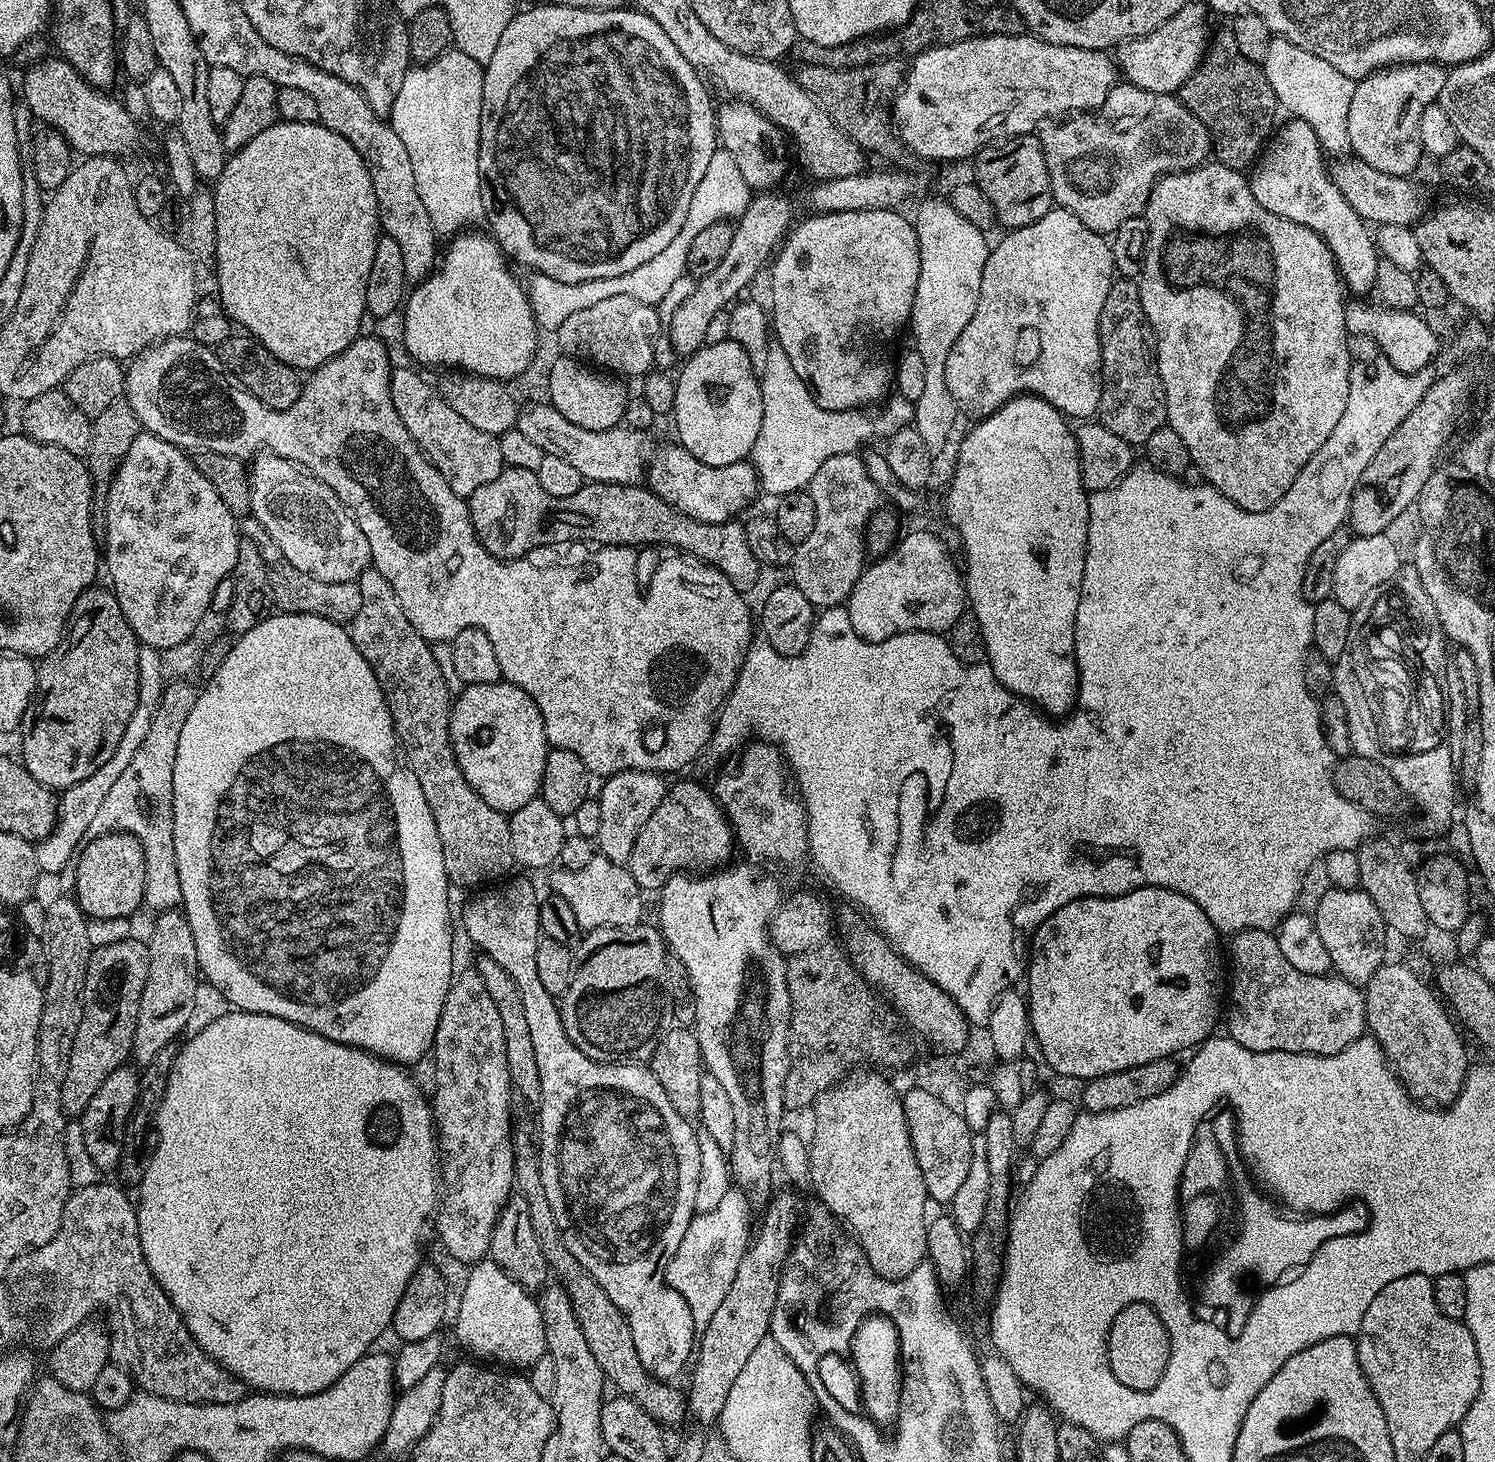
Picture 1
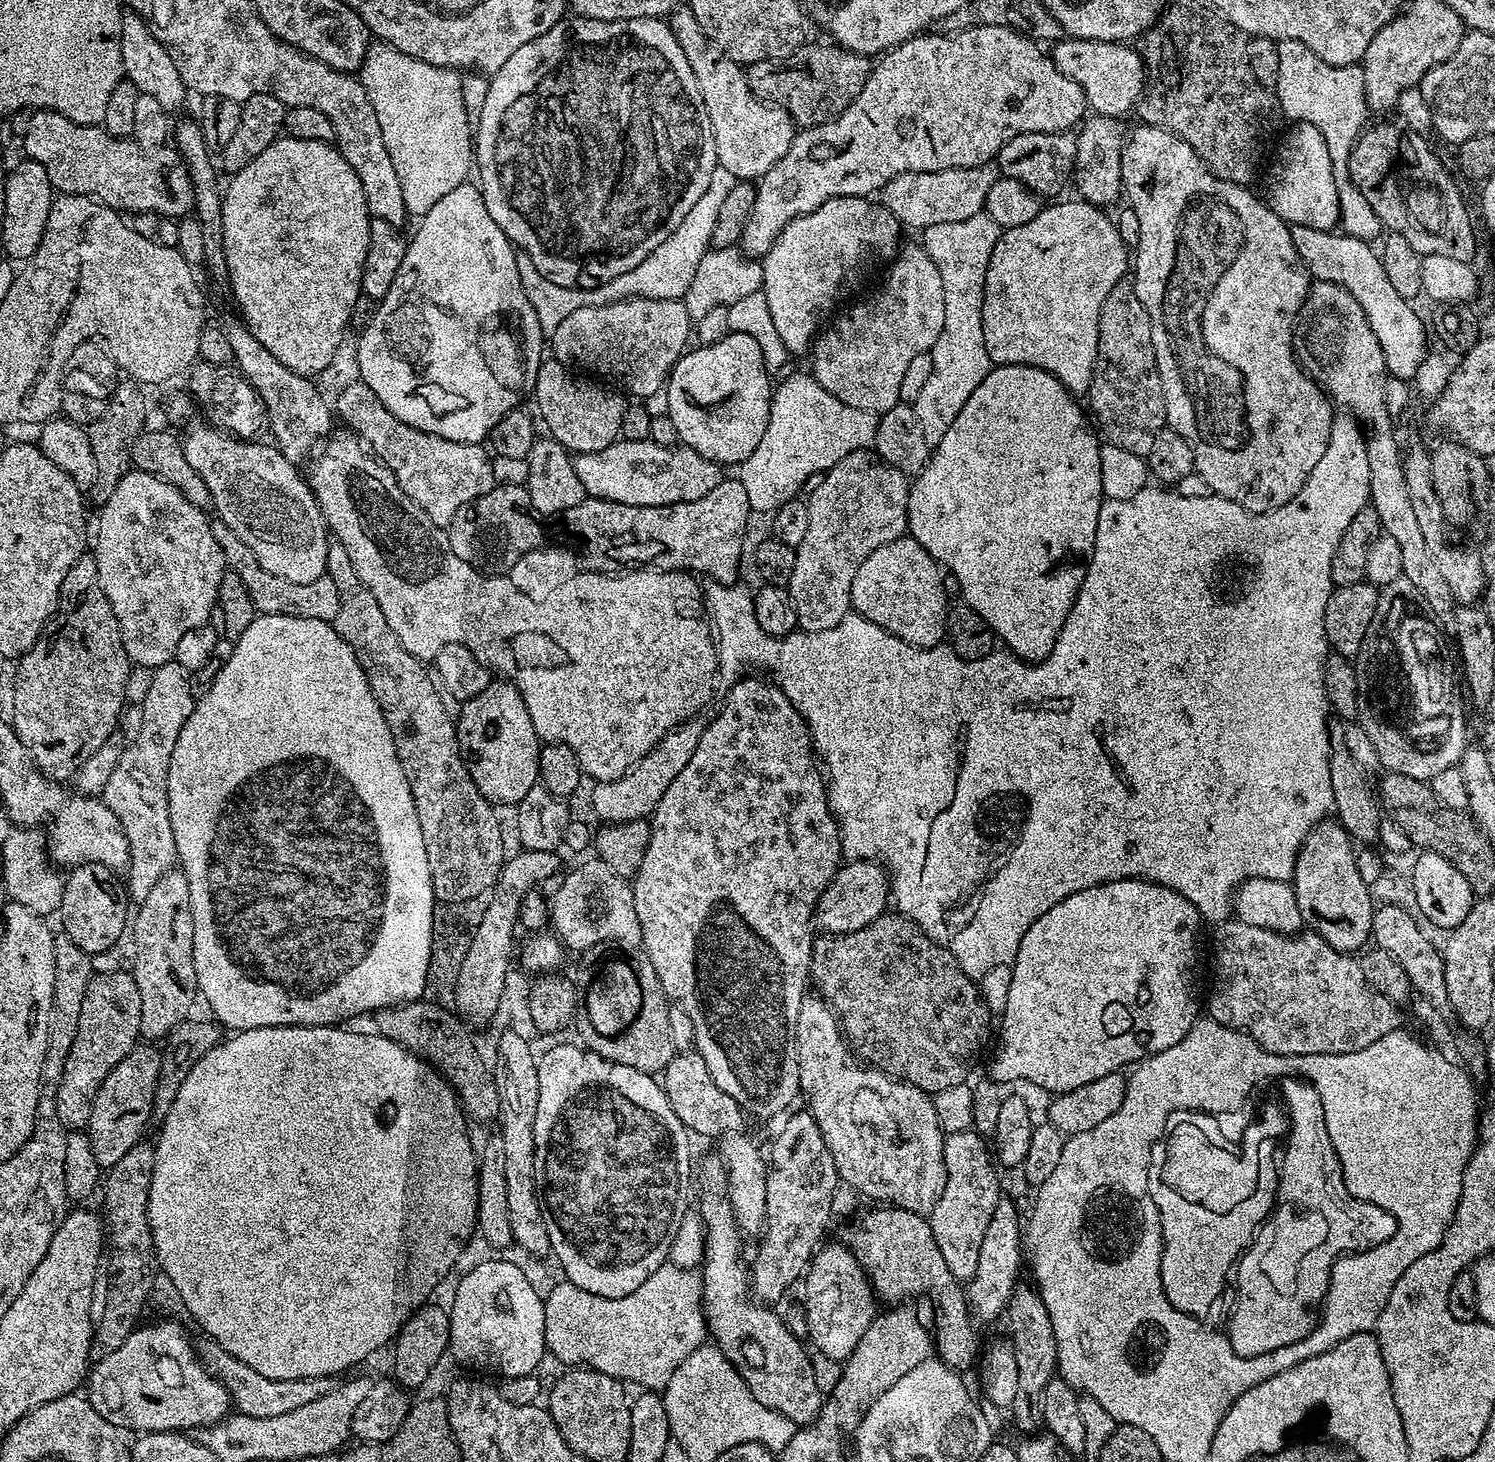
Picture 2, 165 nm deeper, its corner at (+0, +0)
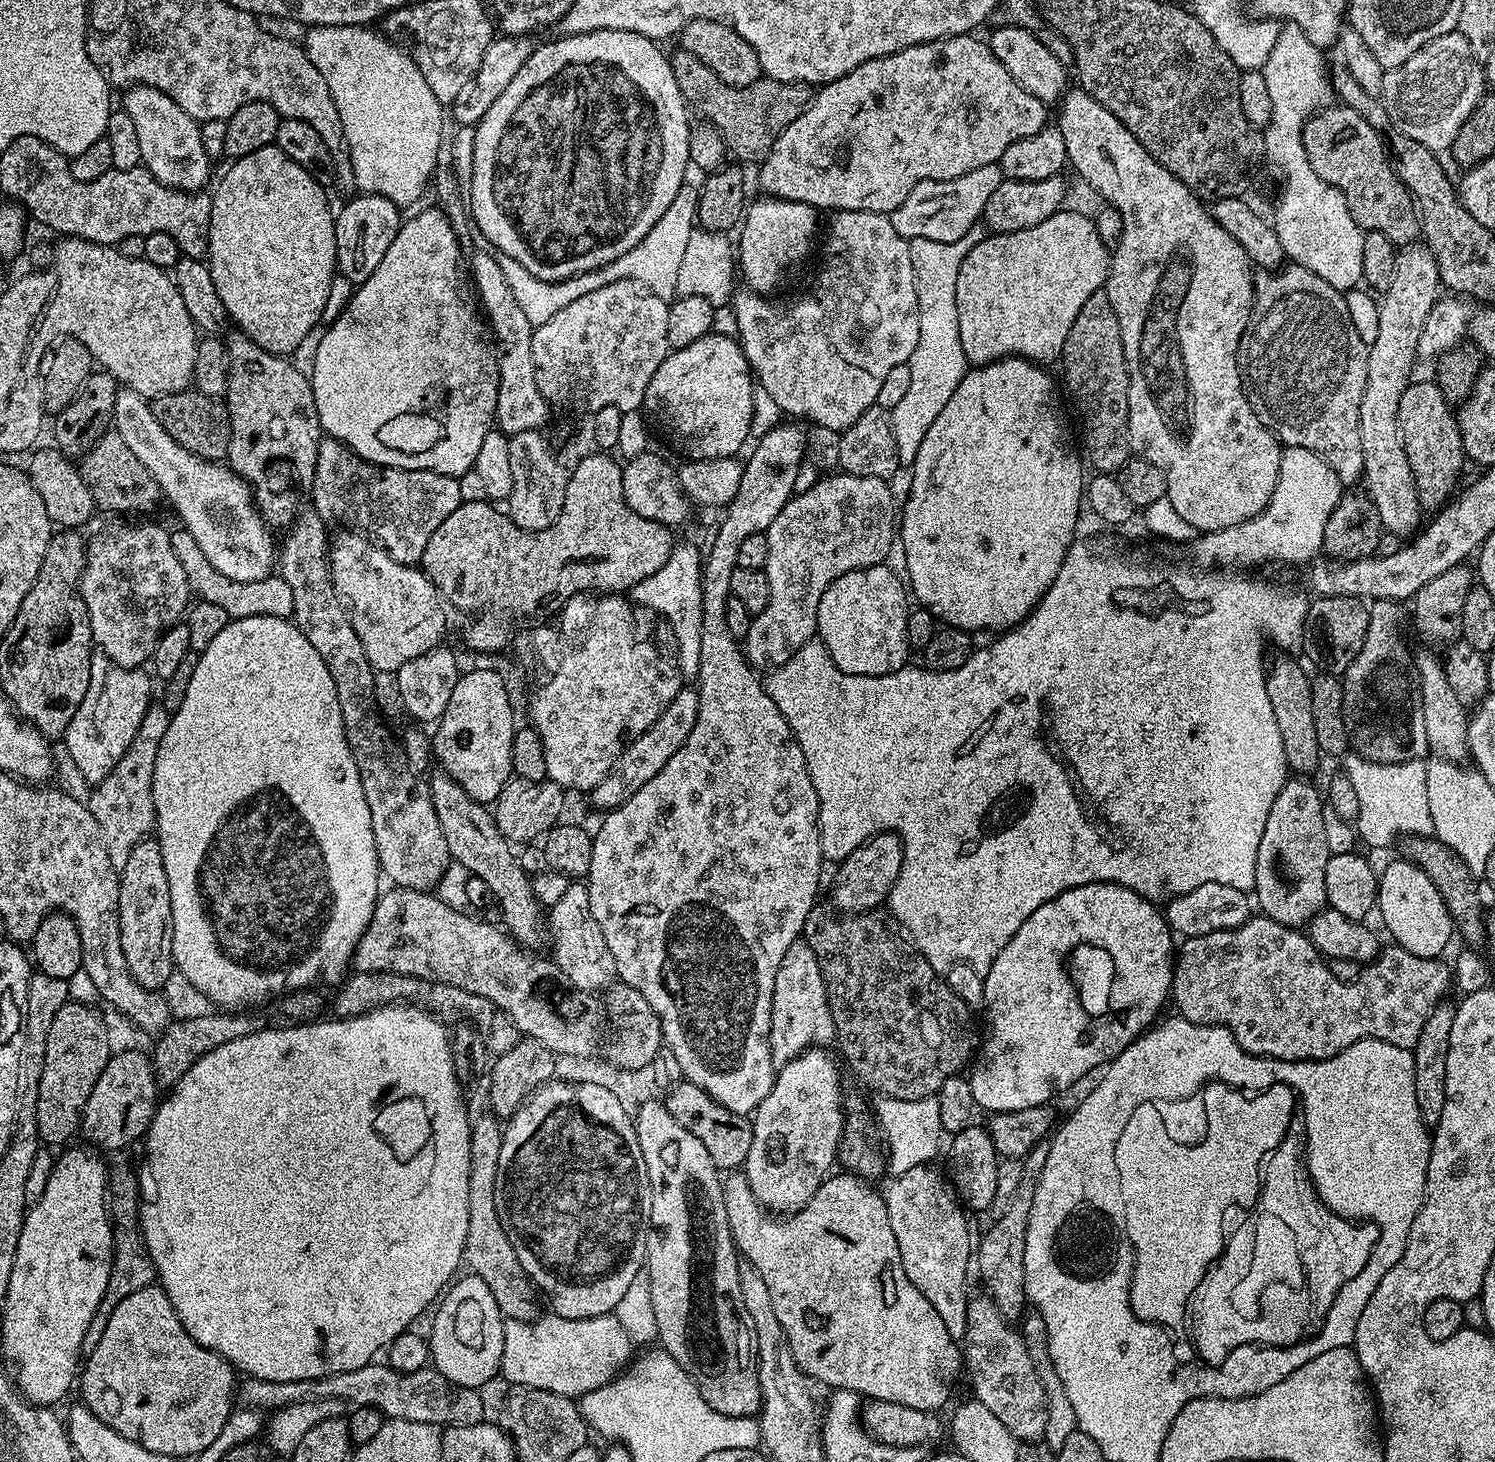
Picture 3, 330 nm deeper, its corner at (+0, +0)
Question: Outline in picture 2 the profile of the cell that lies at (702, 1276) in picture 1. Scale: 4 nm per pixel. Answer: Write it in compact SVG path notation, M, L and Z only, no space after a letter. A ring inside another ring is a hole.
M671 1262L660 1269L658 1278L642 1282L642 1286L634 1290L634 1294L626 1294L622 1298L602 1298L573 1284L561 1282L554 1285L544 1296L544 1342L547 1351L551 1355L553 1352L564 1366L587 1366L613 1376L616 1380L633 1380L634 1383L641 1384L640 1388L644 1390L653 1386L663 1390L676 1367L707 1341L703 1296L703 1275L695 1269L679 1268Z

